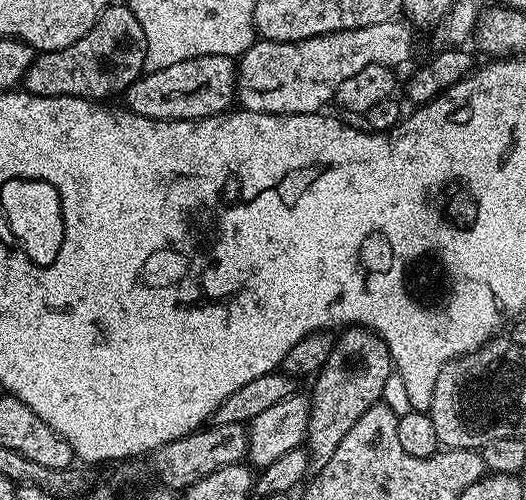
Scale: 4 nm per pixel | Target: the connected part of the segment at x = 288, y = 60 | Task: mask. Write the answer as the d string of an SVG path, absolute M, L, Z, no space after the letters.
M398 18L396 20L388 20L387 22L375 22L375 26L363 26L355 30L343 30L342 32L332 32L326 36L312 36L309 40L300 40L294 44L287 42L275 42L274 40L256 39L253 41L251 47L239 57L239 67L237 69L237 98L236 103L240 105L244 111L247 112L266 112L272 116L282 116L283 114L299 114L300 112L321 112L324 109L324 104L328 100L332 101L336 97L339 86L343 86L346 78L352 78L353 75L359 74L359 70L365 69L372 64L379 66L387 66L394 70L400 69L400 64L405 64L413 56L413 32L414 29L410 27L404 19Z

